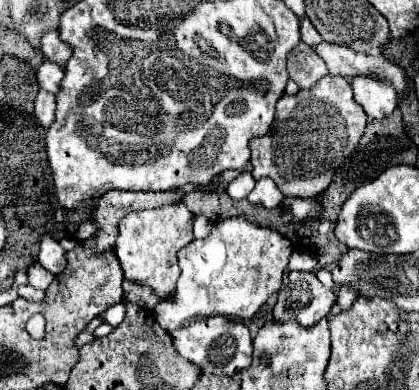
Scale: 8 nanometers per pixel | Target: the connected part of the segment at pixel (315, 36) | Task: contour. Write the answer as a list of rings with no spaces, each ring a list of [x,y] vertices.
[[[307,17],[301,19],[301,41],[305,41],[309,47],[317,47],[317,43],[321,43],[321,35],[317,33],[317,29],[313,29]]]

